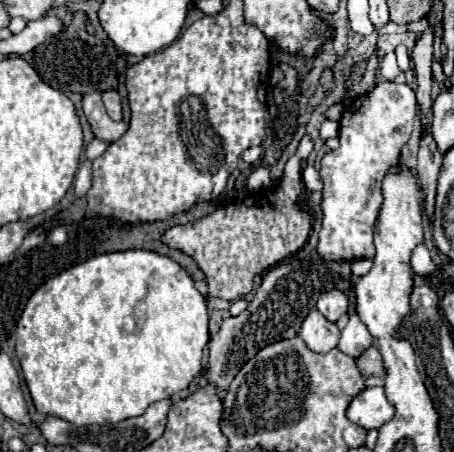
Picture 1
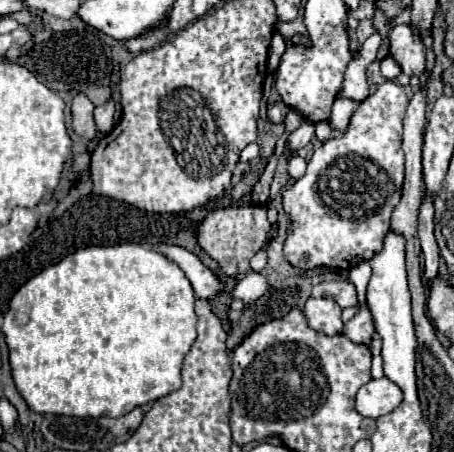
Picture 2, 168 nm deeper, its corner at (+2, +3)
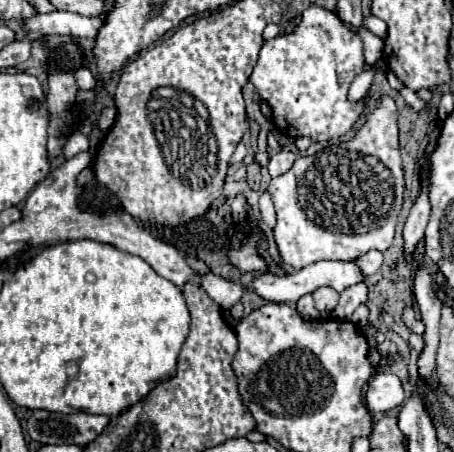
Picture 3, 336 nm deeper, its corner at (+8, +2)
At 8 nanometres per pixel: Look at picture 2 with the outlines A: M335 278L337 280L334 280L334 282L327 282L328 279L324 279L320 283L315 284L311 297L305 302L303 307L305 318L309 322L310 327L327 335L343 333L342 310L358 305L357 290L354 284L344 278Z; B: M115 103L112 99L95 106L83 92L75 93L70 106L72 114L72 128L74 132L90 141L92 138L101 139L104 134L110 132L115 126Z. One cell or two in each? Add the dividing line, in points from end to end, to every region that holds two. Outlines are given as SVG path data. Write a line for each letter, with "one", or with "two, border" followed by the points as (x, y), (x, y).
A: two, border (311, 297), (331, 297), (343, 308)
B: two, border (95, 107), (92, 112), (94, 126), (103, 134)

